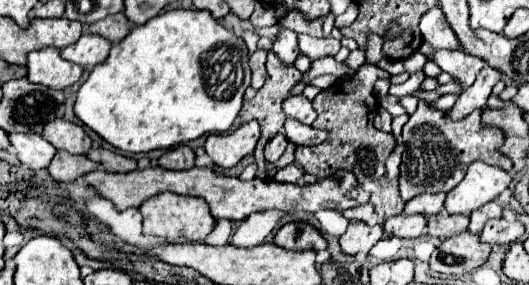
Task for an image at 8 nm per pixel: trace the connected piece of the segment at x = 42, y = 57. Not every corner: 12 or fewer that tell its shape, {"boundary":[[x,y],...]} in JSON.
{"boundary":[[58,48],[30,52],[26,78],[52,90],[82,76],[78,64],[60,60]]}

